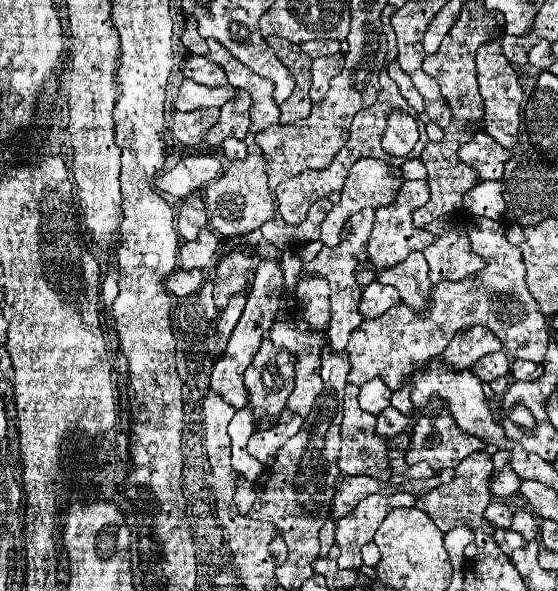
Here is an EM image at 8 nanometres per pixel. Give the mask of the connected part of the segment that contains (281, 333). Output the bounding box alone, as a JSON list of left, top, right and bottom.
[270,312,324,418]

